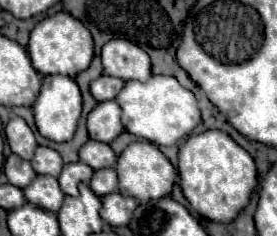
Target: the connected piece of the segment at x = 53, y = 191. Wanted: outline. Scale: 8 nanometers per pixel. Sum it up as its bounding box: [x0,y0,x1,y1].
[23,175,63,213]

